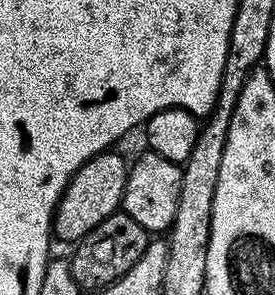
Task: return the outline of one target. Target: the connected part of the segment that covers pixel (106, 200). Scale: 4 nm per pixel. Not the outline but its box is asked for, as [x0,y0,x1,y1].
[54,150,129,244]

